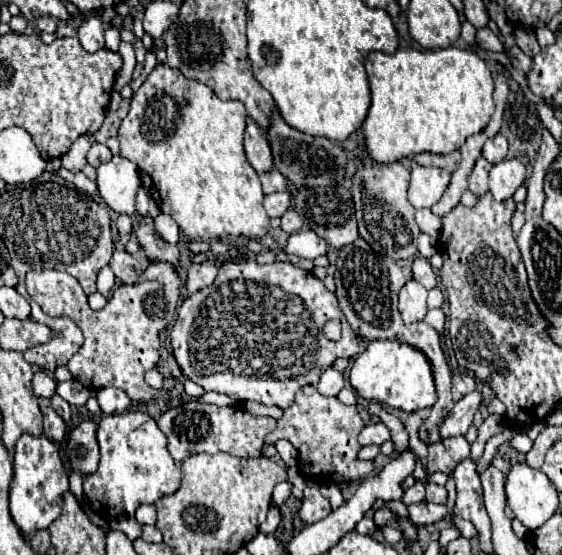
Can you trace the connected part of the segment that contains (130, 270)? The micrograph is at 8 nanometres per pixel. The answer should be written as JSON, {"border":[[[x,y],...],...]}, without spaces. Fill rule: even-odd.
{"border":[[[117,249],[113,253],[113,259],[111,259],[109,267],[113,269],[113,273],[115,273],[117,279],[121,279],[123,283],[129,283],[129,285],[137,283],[139,275],[143,273],[141,263],[133,255],[129,255],[127,251],[123,251],[123,249]]]}

